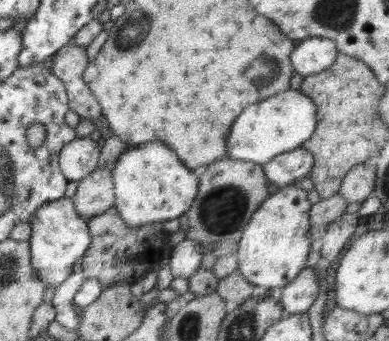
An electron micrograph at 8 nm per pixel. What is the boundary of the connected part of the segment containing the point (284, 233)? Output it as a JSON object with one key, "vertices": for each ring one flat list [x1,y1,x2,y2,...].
{"vertices":[[293,184,280,188,254,211,244,229,236,251,239,270,248,282,255,284,258,291,279,291,305,268,308,254,315,246,309,235,309,210,313,204,308,201,307,193]]}

